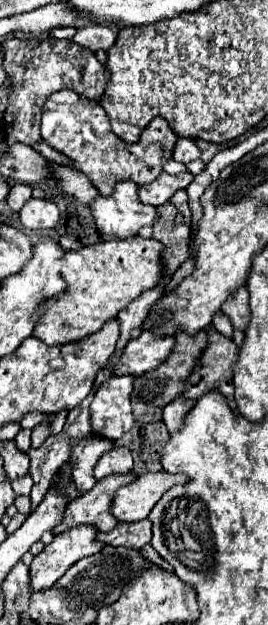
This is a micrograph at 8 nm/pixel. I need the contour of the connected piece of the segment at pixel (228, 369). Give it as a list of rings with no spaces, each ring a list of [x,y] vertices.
[[[211,326],[207,328],[207,332],[209,346],[201,354],[195,372],[187,380],[185,396],[189,400],[199,400],[203,394],[217,390],[227,398],[231,410],[237,410],[237,404],[233,400],[233,364],[239,358],[239,350],[233,340],[227,340],[217,330],[211,330]]]

